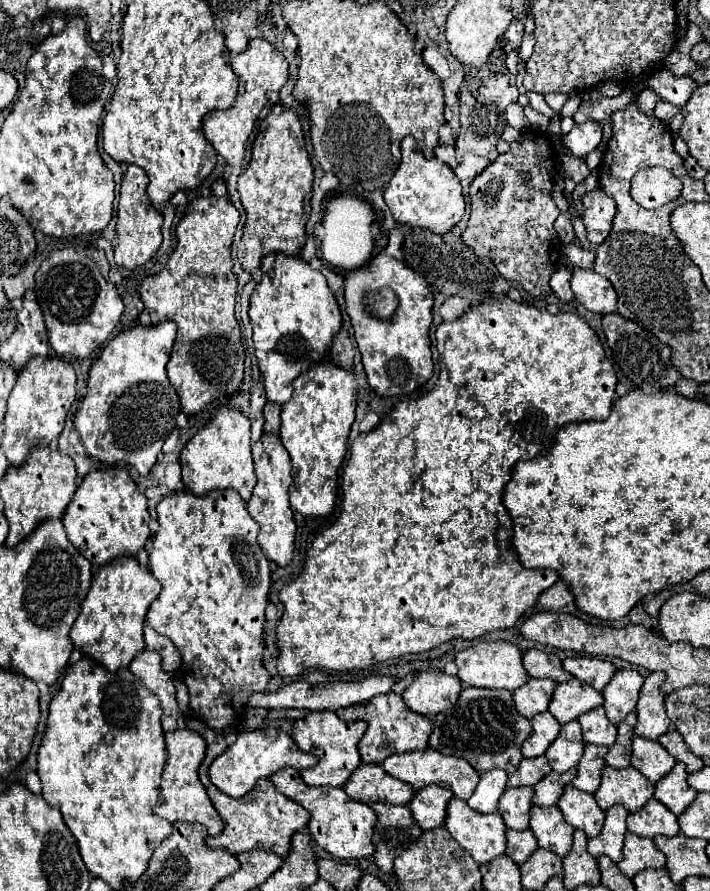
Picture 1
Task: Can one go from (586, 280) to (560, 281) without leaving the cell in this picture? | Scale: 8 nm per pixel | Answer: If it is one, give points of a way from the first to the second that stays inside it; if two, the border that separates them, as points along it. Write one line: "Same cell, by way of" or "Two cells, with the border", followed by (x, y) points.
Two cells, with the border (572, 270), (571, 288), (574, 292), (575, 300)

